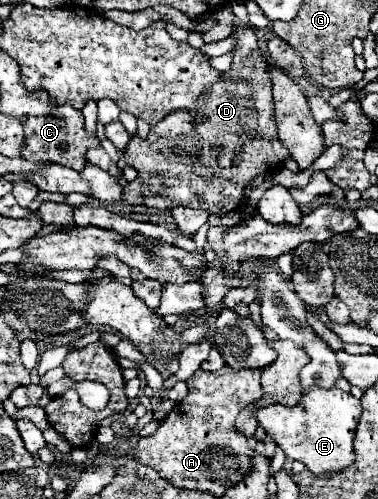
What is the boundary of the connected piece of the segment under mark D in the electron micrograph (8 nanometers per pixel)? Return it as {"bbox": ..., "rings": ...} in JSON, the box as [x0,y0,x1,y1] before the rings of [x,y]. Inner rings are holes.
{"bbox":[124,28,288,212],"rings":[[[240,28],[236,30],[238,44],[234,48],[234,62],[228,72],[222,74],[222,80],[206,92],[206,124],[194,124],[190,120],[190,112],[172,112],[170,116],[162,118],[162,122],[154,124],[146,138],[132,136],[124,158],[126,164],[132,166],[138,172],[140,184],[146,188],[142,200],[150,208],[158,208],[162,212],[168,212],[168,208],[186,206],[186,208],[206,208],[210,212],[218,210],[232,210],[240,204],[244,198],[246,184],[260,172],[266,172],[270,168],[278,168],[286,158],[288,152],[280,144],[272,146],[272,140],[276,140],[276,118],[274,118],[274,102],[272,102],[272,84],[270,84],[270,64],[266,62],[264,52],[258,46],[256,34],[252,28]],[[160,178],[162,192],[152,194],[148,192],[148,180]]]}

